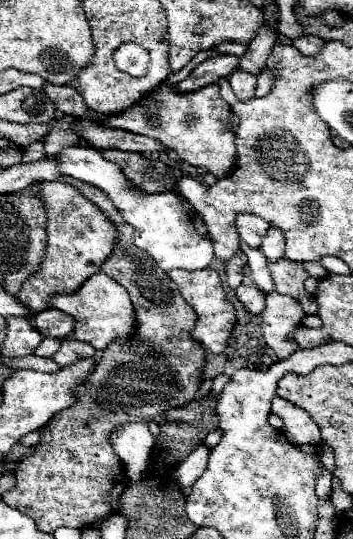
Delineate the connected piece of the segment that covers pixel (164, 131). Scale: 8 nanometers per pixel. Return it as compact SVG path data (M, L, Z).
M209 84L191 94L175 92L171 86L157 86L147 96L143 96L135 106L123 110L121 114L109 116L103 122L121 130L149 136L179 154L181 160L205 168L217 178L225 178L237 166L235 150L235 130L231 128L231 108L219 94L217 84Z

